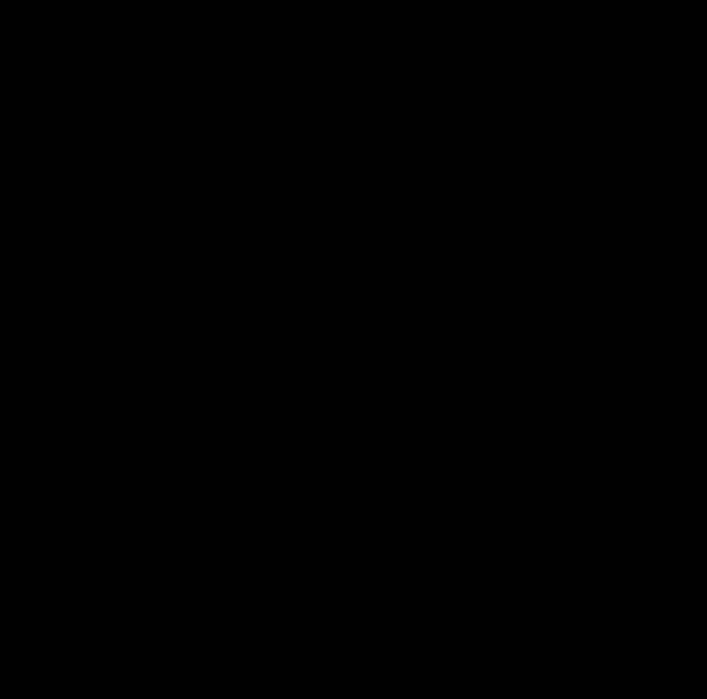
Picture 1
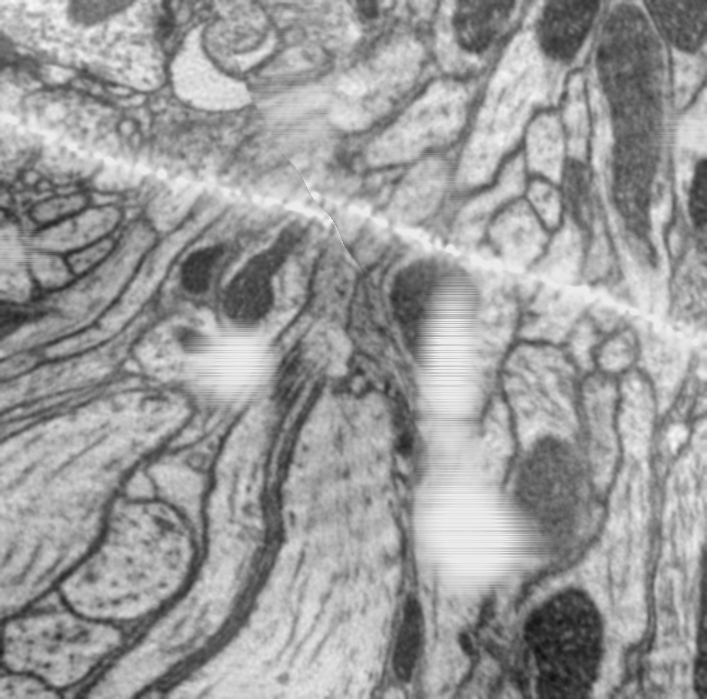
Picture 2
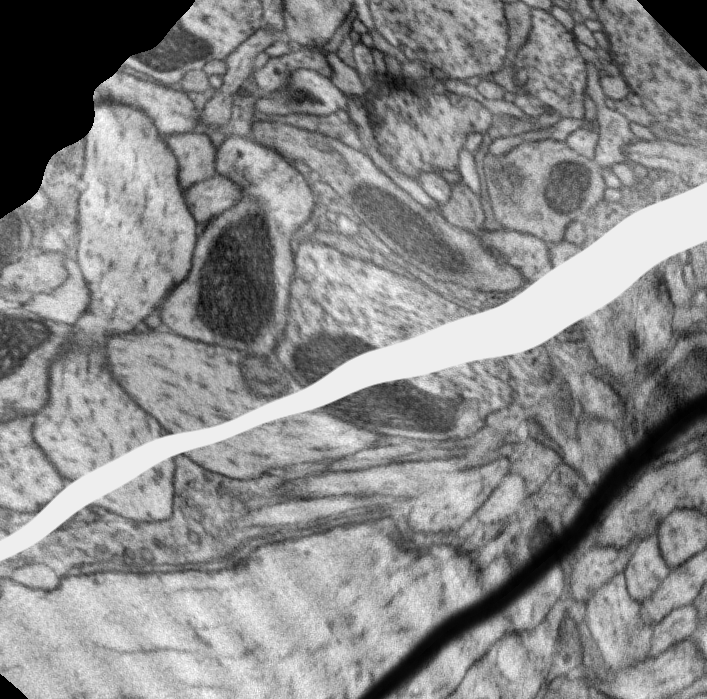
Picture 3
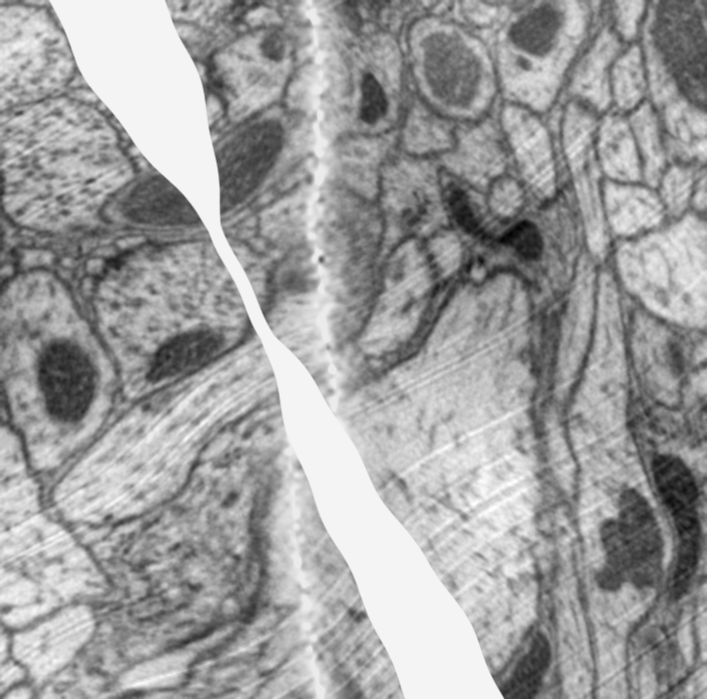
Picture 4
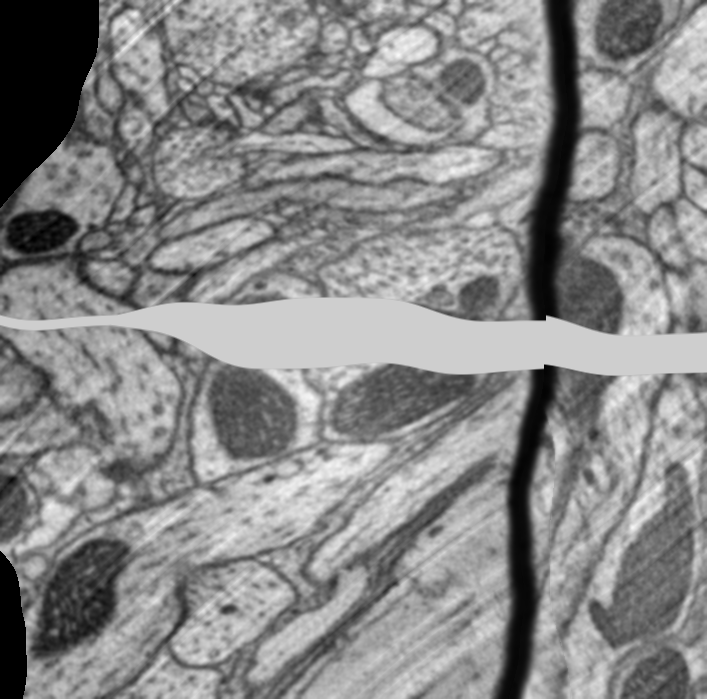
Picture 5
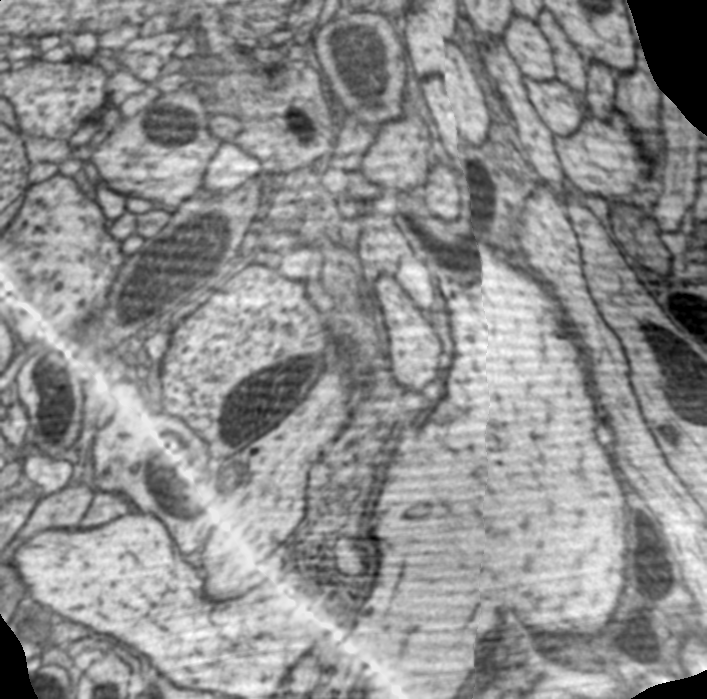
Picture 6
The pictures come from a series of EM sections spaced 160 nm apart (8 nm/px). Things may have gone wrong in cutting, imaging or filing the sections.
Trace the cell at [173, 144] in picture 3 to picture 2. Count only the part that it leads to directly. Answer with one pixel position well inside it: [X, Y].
[79, 263]

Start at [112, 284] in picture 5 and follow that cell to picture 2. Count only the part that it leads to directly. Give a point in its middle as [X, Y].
[50, 272]

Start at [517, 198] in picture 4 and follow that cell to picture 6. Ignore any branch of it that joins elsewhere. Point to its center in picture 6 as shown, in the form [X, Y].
[443, 196]

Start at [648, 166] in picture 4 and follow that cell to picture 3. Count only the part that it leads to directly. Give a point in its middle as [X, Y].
[682, 589]

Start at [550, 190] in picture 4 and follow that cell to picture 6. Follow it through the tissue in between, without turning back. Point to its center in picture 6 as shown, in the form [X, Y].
[454, 80]

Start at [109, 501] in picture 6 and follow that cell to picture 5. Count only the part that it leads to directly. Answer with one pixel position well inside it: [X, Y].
[213, 287]

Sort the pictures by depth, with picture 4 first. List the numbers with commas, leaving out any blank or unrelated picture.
4, 6, 3, 5, 2

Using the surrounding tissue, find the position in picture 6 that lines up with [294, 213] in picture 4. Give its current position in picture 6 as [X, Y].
[280, 234]

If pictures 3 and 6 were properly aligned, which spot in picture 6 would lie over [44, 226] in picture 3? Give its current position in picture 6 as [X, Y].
[59, 649]

